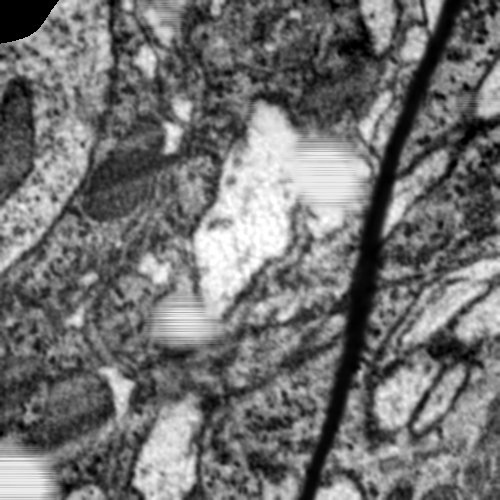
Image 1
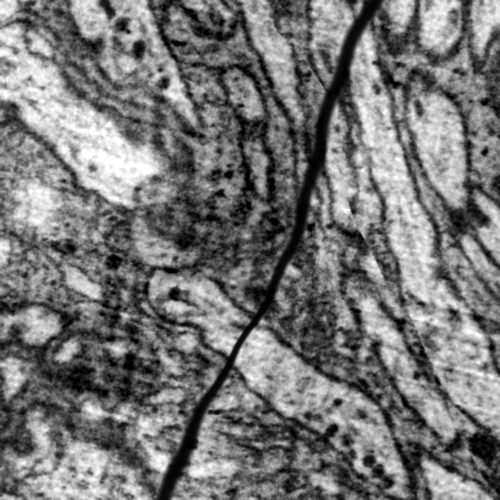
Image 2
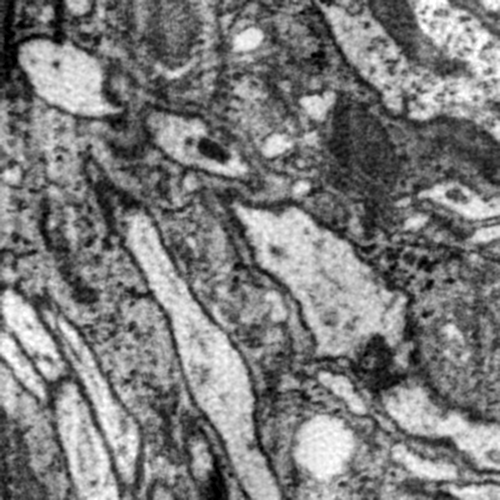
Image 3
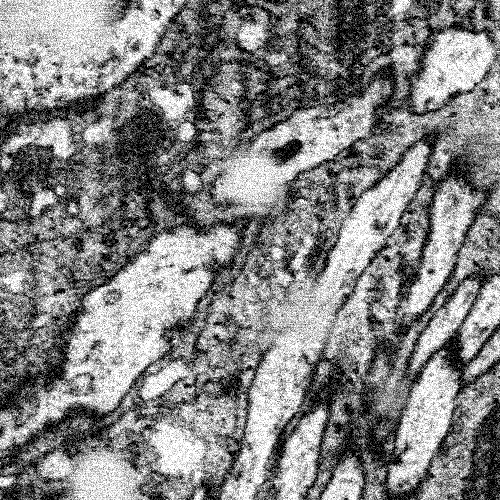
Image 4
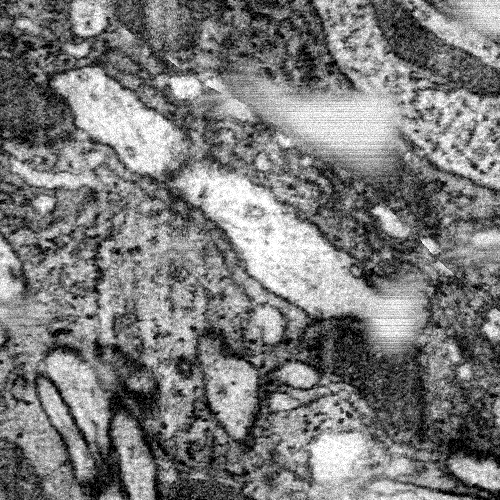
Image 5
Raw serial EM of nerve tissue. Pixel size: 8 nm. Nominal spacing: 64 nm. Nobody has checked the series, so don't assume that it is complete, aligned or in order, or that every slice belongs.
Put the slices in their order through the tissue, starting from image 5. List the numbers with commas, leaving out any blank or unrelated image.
5, 1, 3, 4, 2

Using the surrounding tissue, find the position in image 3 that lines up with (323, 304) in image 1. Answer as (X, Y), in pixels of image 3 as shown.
(192, 278)

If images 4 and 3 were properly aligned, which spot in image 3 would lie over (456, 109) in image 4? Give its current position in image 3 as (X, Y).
(43, 109)

